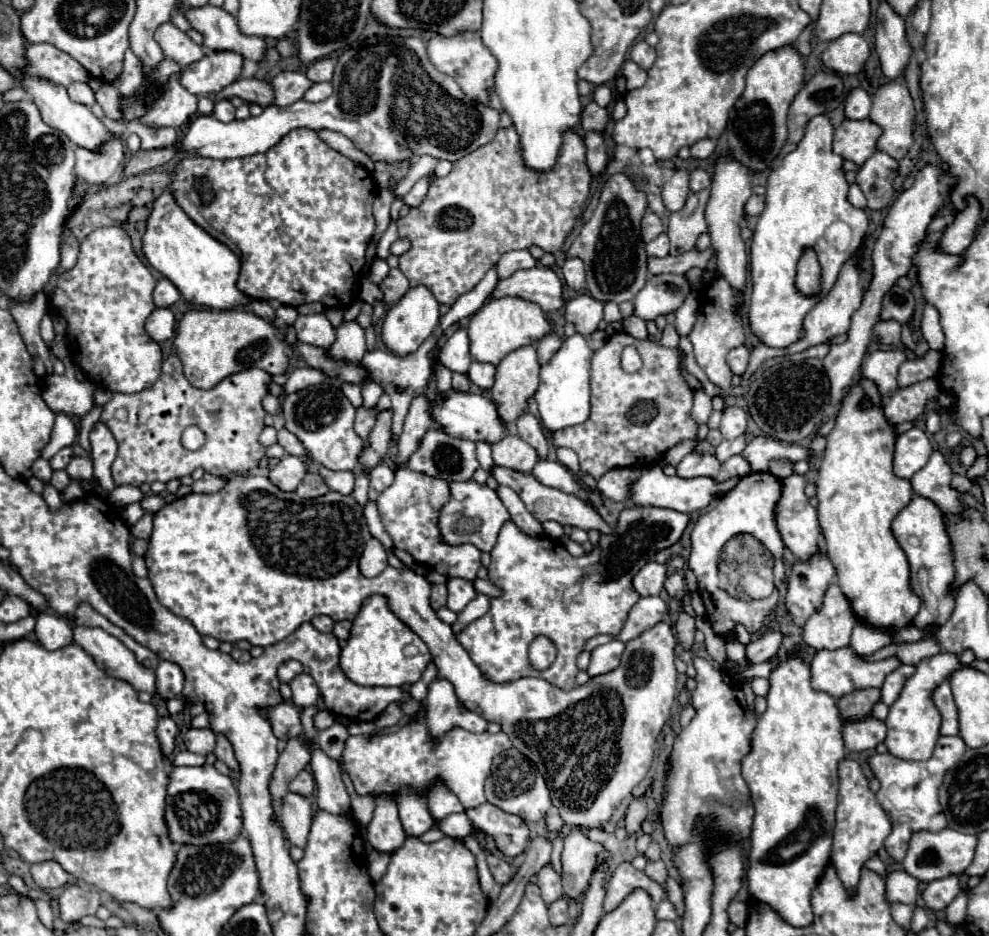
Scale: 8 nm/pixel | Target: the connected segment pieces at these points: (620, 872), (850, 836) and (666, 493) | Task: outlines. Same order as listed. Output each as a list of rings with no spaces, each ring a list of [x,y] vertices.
[[[622,863],[618,869],[612,873],[608,885],[606,885],[606,897],[604,897],[604,911],[610,913],[614,911],[634,889],[644,889],[648,895],[652,895],[652,903],[658,905],[664,897],[666,891],[660,887],[656,881],[644,875],[644,871],[638,871],[632,867],[632,863]]]
[[[842,759],[838,765],[838,775],[840,775],[840,791],[838,791],[836,827],[834,827],[834,843],[830,851],[830,865],[836,869],[836,875],[846,887],[848,895],[854,895],[864,863],[878,853],[884,839],[890,835],[892,825],[886,811],[880,807],[876,795],[870,791],[868,779],[864,777],[862,767],[854,759]]]
[[[654,465],[648,469],[640,471],[640,477],[630,485],[630,495],[628,495],[628,503],[632,505],[652,505],[652,507],[666,507],[666,509],[674,509],[674,511],[682,511],[682,513],[694,513],[700,511],[704,507],[708,507],[712,503],[712,499],[716,495],[722,495],[726,491],[734,488],[739,478],[734,477],[726,481],[726,483],[716,483],[710,477],[692,477],[692,479],[684,479],[684,477],[668,477],[662,471],[662,465]]]

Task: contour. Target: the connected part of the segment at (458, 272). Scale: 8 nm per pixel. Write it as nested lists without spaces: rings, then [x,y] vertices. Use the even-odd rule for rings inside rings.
[[[514,127],[500,129],[492,143],[482,145],[480,149],[462,157],[458,163],[454,163],[446,177],[434,179],[422,205],[410,209],[410,215],[398,219],[398,233],[412,241],[410,251],[400,257],[400,271],[408,277],[410,287],[424,285],[432,291],[438,303],[452,305],[460,295],[478,285],[478,281],[502,253],[528,249],[530,245],[538,245],[548,253],[556,253],[582,213],[582,205],[590,193],[590,181],[592,173],[586,165],[586,145],[584,139],[574,131],[564,135],[562,155],[558,157],[554,171],[538,175],[534,171],[526,171]],[[452,213],[460,213],[460,219],[452,219]]]

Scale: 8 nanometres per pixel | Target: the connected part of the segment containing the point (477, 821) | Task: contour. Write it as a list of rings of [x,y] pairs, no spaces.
[[[492,803],[472,807],[466,811],[466,815],[478,829],[496,841],[496,847],[502,855],[516,857],[524,853],[528,845],[528,825],[518,815],[504,813]]]

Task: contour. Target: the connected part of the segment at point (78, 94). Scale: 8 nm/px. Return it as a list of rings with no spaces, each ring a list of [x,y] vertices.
[[[72,83],[72,85],[68,87],[68,95],[70,95],[72,101],[82,103],[82,105],[88,105],[88,107],[92,107],[92,105],[96,103],[94,91],[92,91],[86,83]]]

